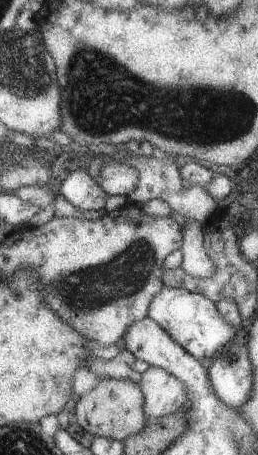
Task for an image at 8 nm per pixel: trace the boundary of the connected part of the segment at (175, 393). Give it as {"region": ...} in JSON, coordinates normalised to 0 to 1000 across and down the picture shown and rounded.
{"region":[[[581,804],[550,820],[539,851],[570,921],[640,916],[721,897],[729,873],[705,842],[636,811]]]}

